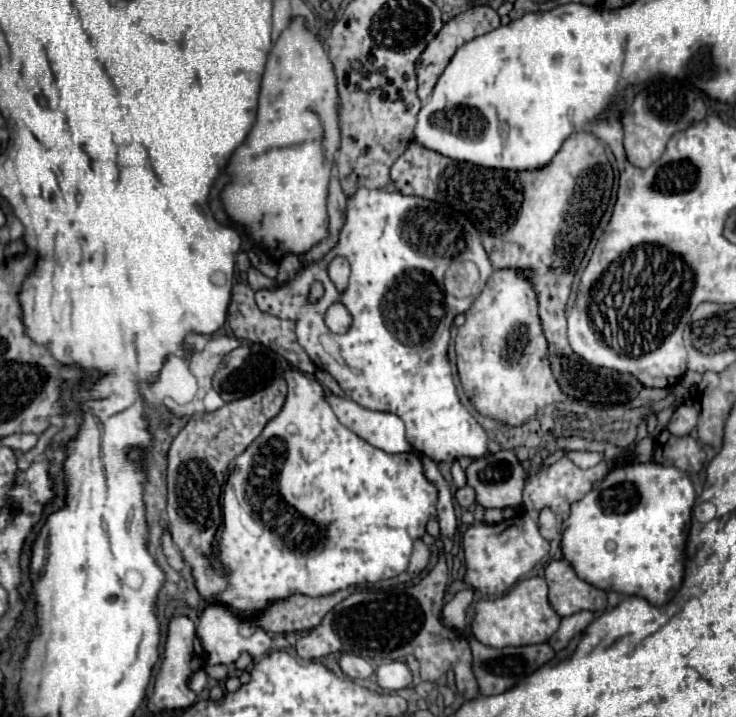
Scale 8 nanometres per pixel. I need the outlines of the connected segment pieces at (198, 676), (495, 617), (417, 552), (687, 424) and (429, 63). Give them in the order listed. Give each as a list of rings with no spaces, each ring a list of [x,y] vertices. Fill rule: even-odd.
[[[200,668],[198,672],[194,672],[192,678],[188,680],[188,686],[190,686],[196,694],[200,694],[200,692],[204,690],[204,686],[206,686],[206,672],[204,672],[202,668]]]
[[[532,576],[526,580],[520,580],[508,594],[494,598],[494,600],[478,600],[474,606],[474,620],[472,620],[472,634],[478,642],[486,644],[486,646],[496,646],[496,648],[506,648],[506,646],[528,646],[528,644],[542,644],[546,642],[560,624],[560,616],[550,608],[548,604],[548,586],[544,582],[544,578]]]
[[[416,540],[414,542],[414,554],[412,554],[412,560],[410,560],[410,580],[420,576],[426,570],[428,562],[430,562],[430,548],[428,548],[428,544],[424,544],[422,540]]]
[[[682,404],[674,410],[674,416],[668,422],[668,430],[674,436],[688,436],[698,422],[698,412],[690,404]]]
[[[474,6],[474,8],[466,10],[466,12],[462,12],[462,14],[454,16],[454,18],[450,18],[450,20],[442,26],[440,34],[436,34],[436,38],[426,46],[424,54],[420,54],[420,58],[418,58],[418,62],[416,62],[418,98],[420,98],[422,102],[428,100],[428,96],[430,96],[430,92],[432,92],[432,88],[434,88],[438,76],[444,72],[446,64],[450,62],[450,58],[454,56],[454,52],[456,52],[462,44],[474,40],[476,36],[482,36],[482,34],[486,34],[486,32],[492,32],[492,30],[498,28],[498,26],[500,26],[500,16],[498,16],[498,12],[494,12],[494,8],[490,8],[490,6]]]

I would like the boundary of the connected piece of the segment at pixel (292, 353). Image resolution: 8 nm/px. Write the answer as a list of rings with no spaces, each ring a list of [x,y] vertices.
[[[236,284],[232,288],[232,302],[230,302],[230,308],[228,308],[228,324],[230,324],[230,328],[232,328],[232,332],[234,332],[236,338],[264,344],[270,350],[274,350],[276,354],[284,356],[294,368],[298,368],[302,372],[314,372],[312,360],[308,358],[308,354],[304,352],[304,348],[296,340],[296,334],[294,334],[296,322],[292,322],[292,320],[280,320],[276,316],[260,312],[258,306],[256,306],[256,302],[254,302],[254,290],[248,284]]]

